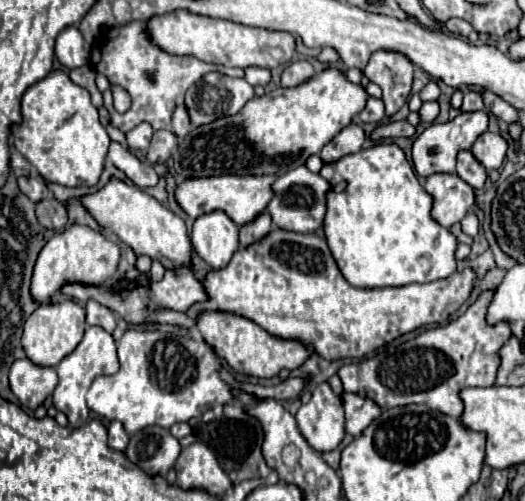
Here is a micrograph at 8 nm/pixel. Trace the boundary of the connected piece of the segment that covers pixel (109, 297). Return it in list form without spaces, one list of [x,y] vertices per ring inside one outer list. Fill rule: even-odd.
[[[276,228],[262,242],[244,250],[240,248],[226,268],[210,272],[208,280],[204,282],[210,300],[194,304],[186,314],[152,306],[148,300],[148,286],[142,284],[138,284],[132,292],[116,292],[116,282],[102,288],[68,284],[60,292],[80,302],[94,298],[100,304],[110,306],[110,310],[118,312],[126,322],[132,324],[168,322],[180,328],[190,328],[202,310],[232,312],[254,320],[276,338],[302,342],[306,348],[326,360],[342,360],[362,358],[364,354],[374,352],[402,334],[422,326],[446,322],[448,316],[456,312],[470,296],[474,278],[476,276],[472,270],[462,270],[450,278],[428,284],[360,290],[348,284],[340,274],[322,236]]]

